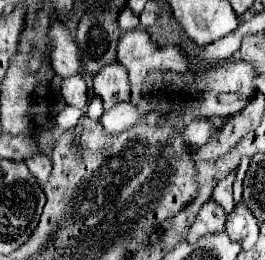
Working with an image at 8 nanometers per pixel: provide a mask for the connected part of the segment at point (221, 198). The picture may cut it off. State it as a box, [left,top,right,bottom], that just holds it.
[212,170,236,214]

